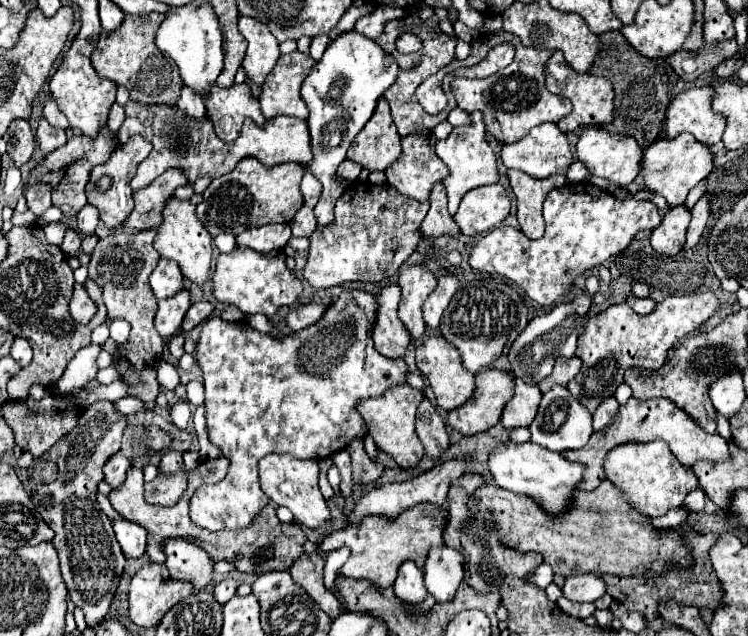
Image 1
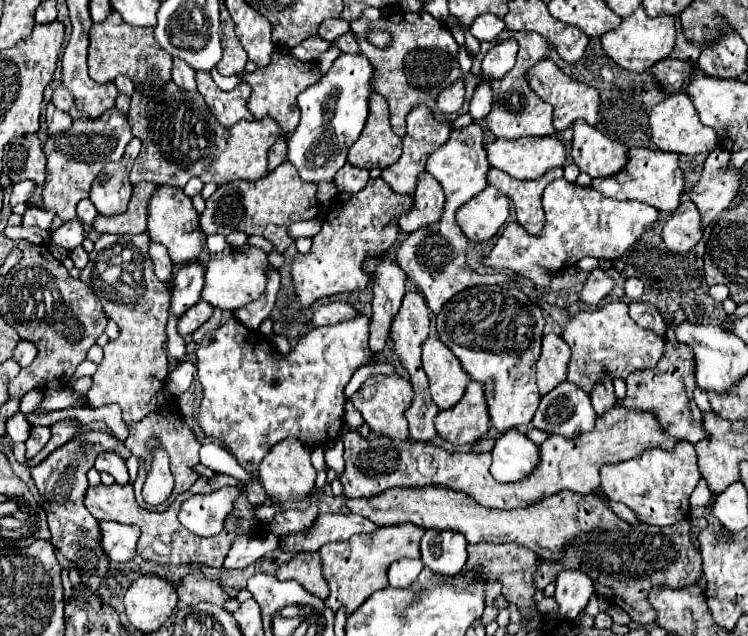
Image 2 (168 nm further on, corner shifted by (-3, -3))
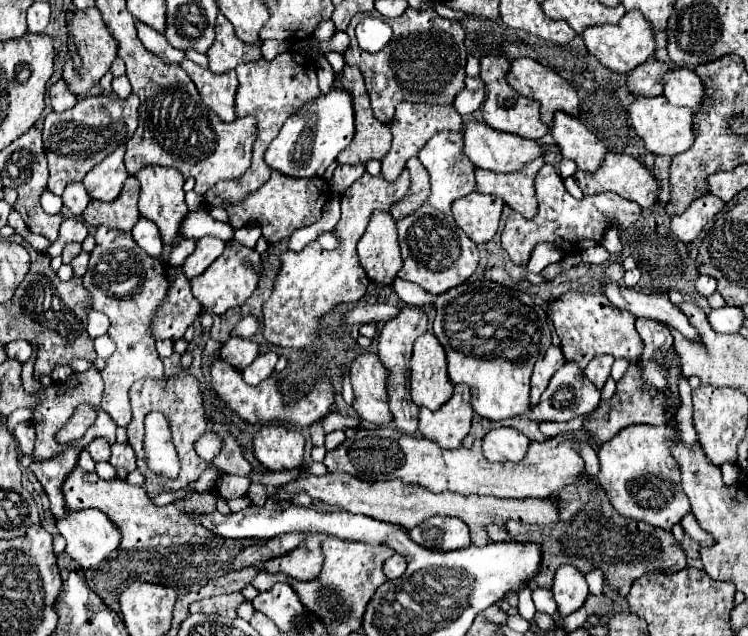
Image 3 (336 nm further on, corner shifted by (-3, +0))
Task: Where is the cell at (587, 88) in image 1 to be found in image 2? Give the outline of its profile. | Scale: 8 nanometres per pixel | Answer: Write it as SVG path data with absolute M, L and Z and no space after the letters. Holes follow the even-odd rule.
M540 60L526 72L526 82L530 88L548 104L554 106L554 128L556 130L566 130L572 126L576 118L584 118L590 126L596 126L598 120L598 110L600 110L600 98L598 92L586 84L580 84L576 80L570 80L554 62L550 60Z

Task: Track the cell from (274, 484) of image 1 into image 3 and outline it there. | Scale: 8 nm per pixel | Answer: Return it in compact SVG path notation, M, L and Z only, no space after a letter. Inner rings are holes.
M278 425L262 427L254 437L254 455L268 471L292 471L304 465L304 435Z

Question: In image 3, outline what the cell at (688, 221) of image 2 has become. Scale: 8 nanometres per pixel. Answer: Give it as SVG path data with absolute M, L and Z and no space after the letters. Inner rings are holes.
M702 195L696 201L692 201L688 205L688 209L682 215L674 215L670 229L672 233L684 241L684 243L692 243L698 233L704 229L704 225L718 213L722 211L724 201L712 195Z

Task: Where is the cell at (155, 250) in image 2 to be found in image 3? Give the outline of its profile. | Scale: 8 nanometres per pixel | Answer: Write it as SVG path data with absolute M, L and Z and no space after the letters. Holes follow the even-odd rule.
M140 217L138 225L134 225L132 229L132 235L134 235L134 241L146 251L150 253L150 257L162 257L162 239L160 239L160 233L158 233L158 227L150 221L146 221L144 217Z

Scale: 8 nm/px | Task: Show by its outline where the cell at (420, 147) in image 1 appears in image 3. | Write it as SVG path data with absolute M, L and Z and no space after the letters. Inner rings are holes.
M402 103L396 109L394 121L390 123L390 131L392 131L392 149L390 153L382 159L382 175L386 181L396 181L402 173L402 169L406 167L406 161L414 155L418 155L418 151L426 145L426 141L430 137L434 137L440 131L462 131L464 129L464 121L460 117L460 113L452 107L452 105L430 105L430 103Z

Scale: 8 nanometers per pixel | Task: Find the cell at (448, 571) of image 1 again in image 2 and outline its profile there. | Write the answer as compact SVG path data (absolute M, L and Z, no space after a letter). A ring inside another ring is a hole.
M428 528L420 540L420 554L424 566L442 576L454 576L466 564L466 538L460 532L438 532Z

